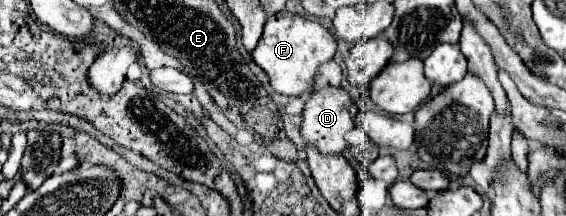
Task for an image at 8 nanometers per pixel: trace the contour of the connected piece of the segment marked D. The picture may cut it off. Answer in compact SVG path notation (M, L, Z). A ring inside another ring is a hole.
M322 87L316 89L312 93L312 97L306 101L304 107L304 119L302 119L302 137L306 143L312 143L314 147L318 147L324 153L342 153L346 147L346 139L344 135L354 127L354 119L350 115L350 105L352 105L352 97L348 91L344 91L342 87Z

